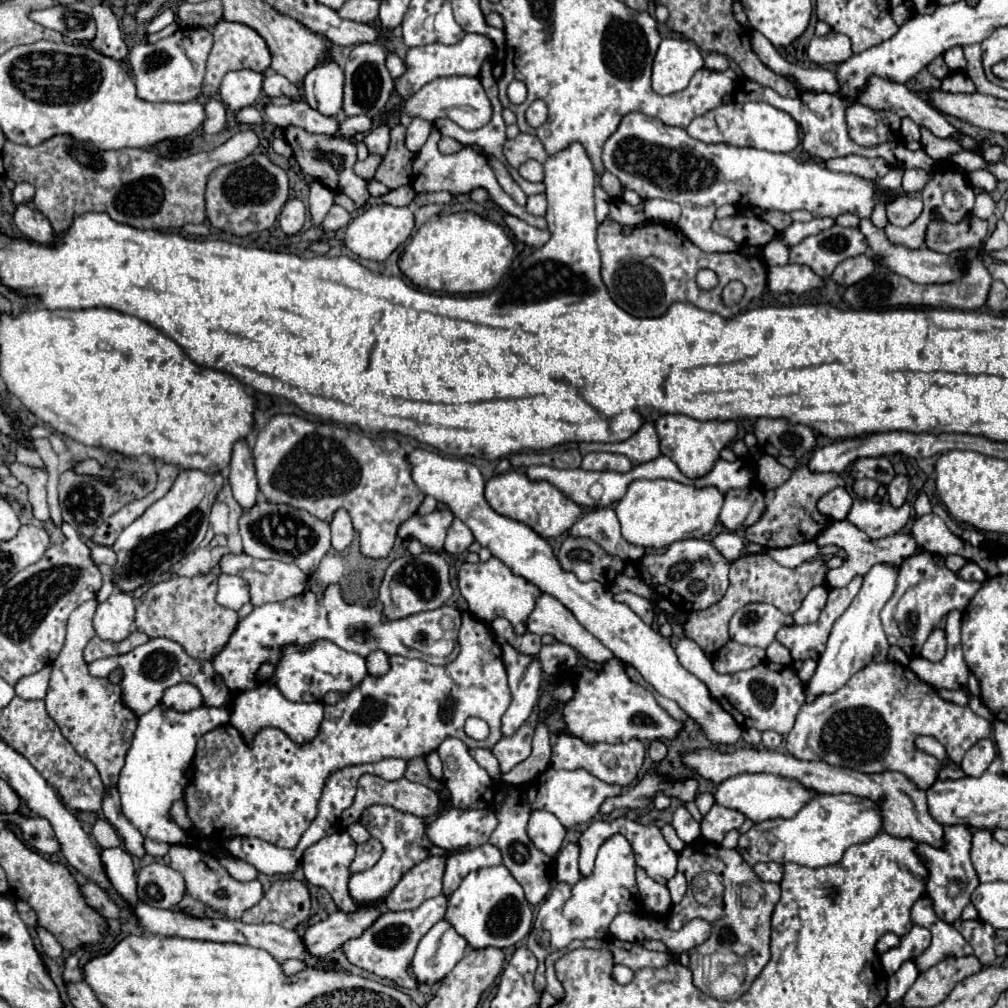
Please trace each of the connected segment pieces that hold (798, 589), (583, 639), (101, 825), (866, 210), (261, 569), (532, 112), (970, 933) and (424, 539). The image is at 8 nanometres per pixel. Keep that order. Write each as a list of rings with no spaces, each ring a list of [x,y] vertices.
[[[745,554],[745,556],[737,558],[735,562],[731,562],[731,572],[729,572],[731,584],[729,584],[727,594],[711,608],[689,614],[685,628],[683,628],[685,636],[695,640],[703,650],[717,652],[717,648],[721,648],[721,644],[725,644],[729,640],[729,620],[739,608],[743,608],[751,602],[767,602],[767,604],[777,606],[783,614],[793,614],[801,606],[803,598],[807,596],[807,592],[813,586],[825,584],[827,572],[829,572],[829,568],[823,558],[807,560],[797,568],[785,568],[767,554]]]
[[[541,594],[527,620],[527,630],[533,634],[551,634],[563,644],[569,644],[577,654],[585,656],[589,662],[599,666],[613,658],[613,652],[603,646],[593,634],[589,634],[575,616],[553,596]]]
[[[101,818],[95,820],[91,836],[97,840],[99,848],[117,848],[121,844],[119,834],[115,832],[115,828],[107,820],[101,820]]]
[[[641,112],[627,114],[621,120],[617,132],[609,136],[609,140],[603,146],[603,166],[605,170],[609,170],[621,180],[623,188],[637,192],[643,200],[665,198],[665,200],[673,200],[681,204],[683,214],[677,226],[703,252],[735,252],[737,250],[737,246],[730,238],[717,237],[711,229],[715,212],[723,204],[757,206],[761,210],[781,210],[781,212],[809,210],[815,218],[825,218],[825,216],[837,218],[845,212],[855,214],[859,218],[871,218],[871,212],[881,202],[883,194],[887,196],[885,202],[893,200],[893,196],[901,196],[901,192],[897,190],[879,188],[877,182],[873,180],[831,172],[825,166],[819,166],[817,162],[797,162],[789,154],[773,154],[773,152],[757,150],[757,148],[735,148],[727,144],[703,144],[691,138],[683,128],[671,128],[657,118],[643,116]]]
[[[227,554],[221,558],[219,566],[221,566],[223,574],[237,574],[249,582],[253,606],[261,606],[267,602],[283,602],[287,598],[293,598],[293,596],[299,596],[301,592],[305,592],[307,576],[295,564],[285,564],[279,560],[255,560],[255,558],[249,558],[247,554],[239,554],[239,556]]]
[[[543,100],[534,101],[526,110],[525,117],[527,122],[533,128],[539,128],[547,120],[547,110]]]
[[[957,920],[953,922],[953,926],[961,932],[961,936],[973,946],[975,956],[981,960],[981,964],[985,966],[985,948],[987,948],[987,958],[989,962],[995,960],[995,944],[997,944],[997,930],[981,920]]]
[[[435,510],[425,516],[413,514],[409,520],[405,520],[399,526],[399,538],[401,540],[417,538],[425,548],[439,552],[443,548],[445,534],[451,520],[453,520],[451,510]]]

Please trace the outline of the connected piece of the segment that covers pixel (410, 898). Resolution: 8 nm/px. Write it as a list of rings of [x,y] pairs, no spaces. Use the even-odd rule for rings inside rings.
[[[427,858],[411,868],[401,882],[385,898],[389,912],[405,912],[419,908],[425,900],[441,894],[441,878],[445,870],[445,858]]]

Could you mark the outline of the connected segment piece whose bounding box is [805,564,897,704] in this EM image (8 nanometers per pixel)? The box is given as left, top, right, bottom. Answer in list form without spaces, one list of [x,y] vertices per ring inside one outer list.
[[[877,564],[863,576],[863,586],[861,586],[859,594],[855,596],[851,606],[843,612],[843,616],[835,622],[835,626],[829,634],[829,640],[827,640],[827,648],[819,658],[819,666],[817,666],[813,678],[809,680],[809,684],[805,686],[807,704],[817,700],[817,696],[833,694],[833,692],[841,690],[847,684],[847,680],[853,674],[857,674],[861,668],[865,668],[869,662],[887,660],[889,642],[881,628],[879,612],[893,594],[895,578],[897,578],[897,568],[887,566],[887,564]]]

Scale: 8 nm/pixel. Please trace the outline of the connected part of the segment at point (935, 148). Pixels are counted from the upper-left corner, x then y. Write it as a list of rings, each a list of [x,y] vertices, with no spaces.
[[[921,128],[921,146],[923,146],[925,154],[931,156],[933,160],[945,160],[945,158],[949,158],[949,154],[961,150],[959,142],[955,142],[955,140],[941,140],[941,138],[933,136],[925,128]]]

